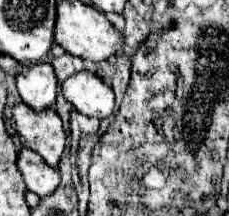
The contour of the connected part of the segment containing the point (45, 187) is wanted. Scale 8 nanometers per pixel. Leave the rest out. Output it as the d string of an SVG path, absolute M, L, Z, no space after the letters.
M22 149L22 153L18 155L18 167L24 175L26 187L38 197L48 197L60 185L60 173L48 167L44 159L30 149Z

